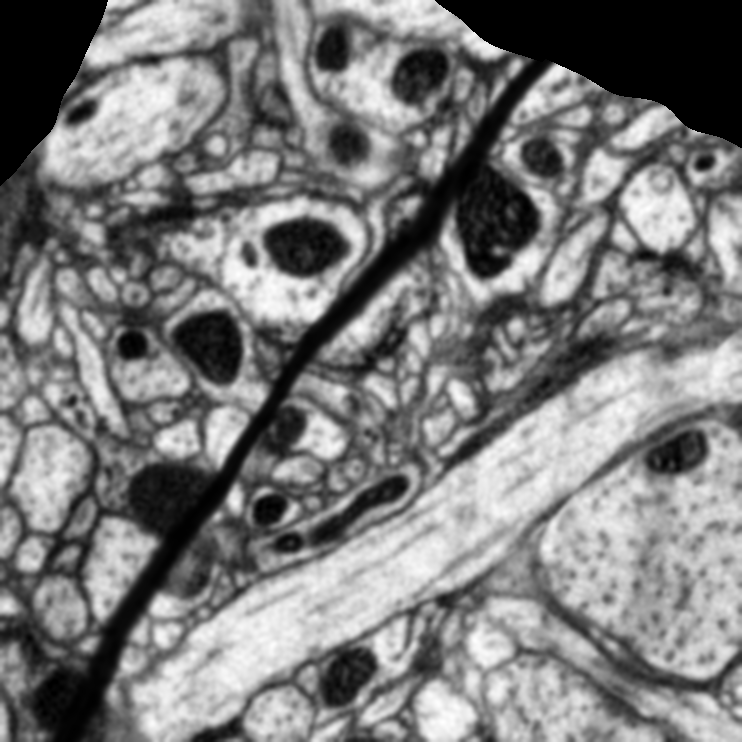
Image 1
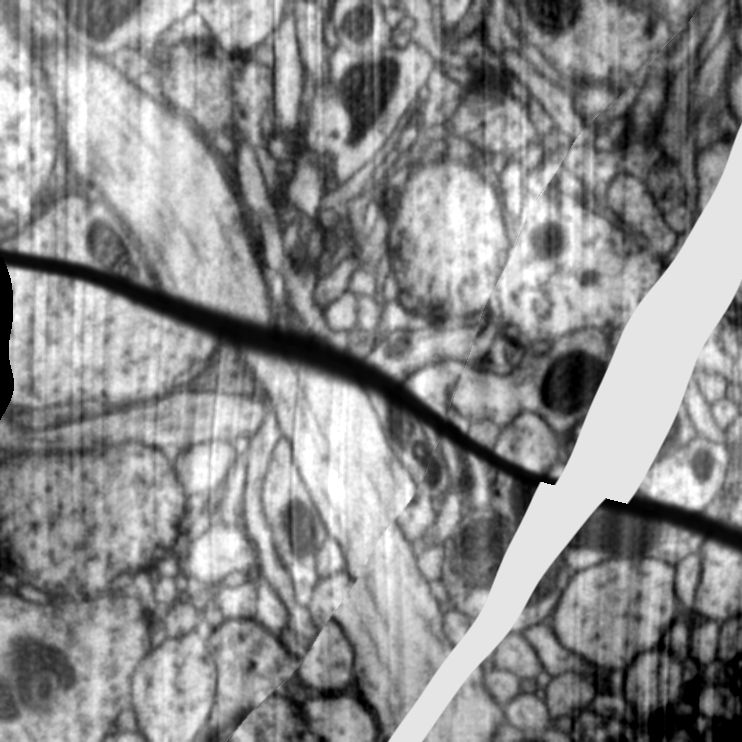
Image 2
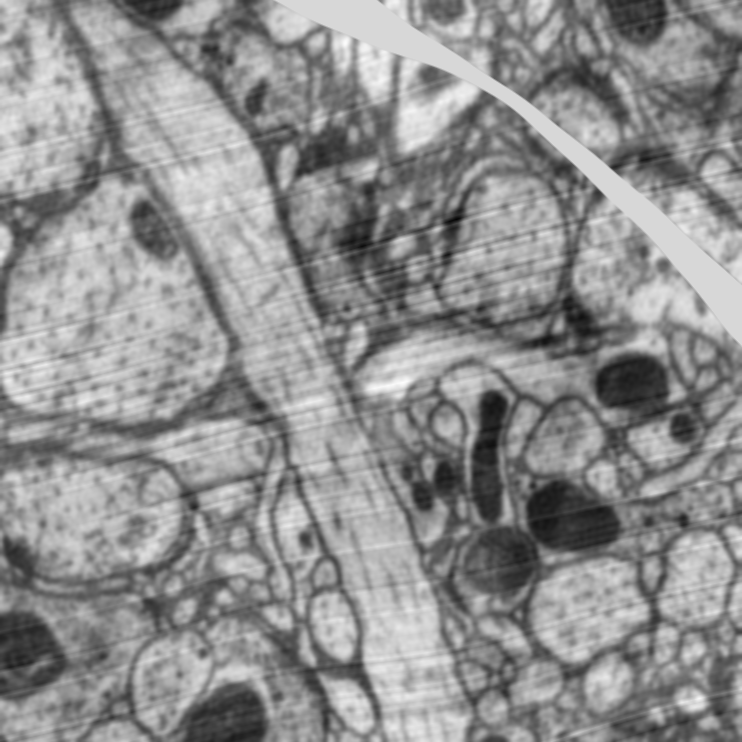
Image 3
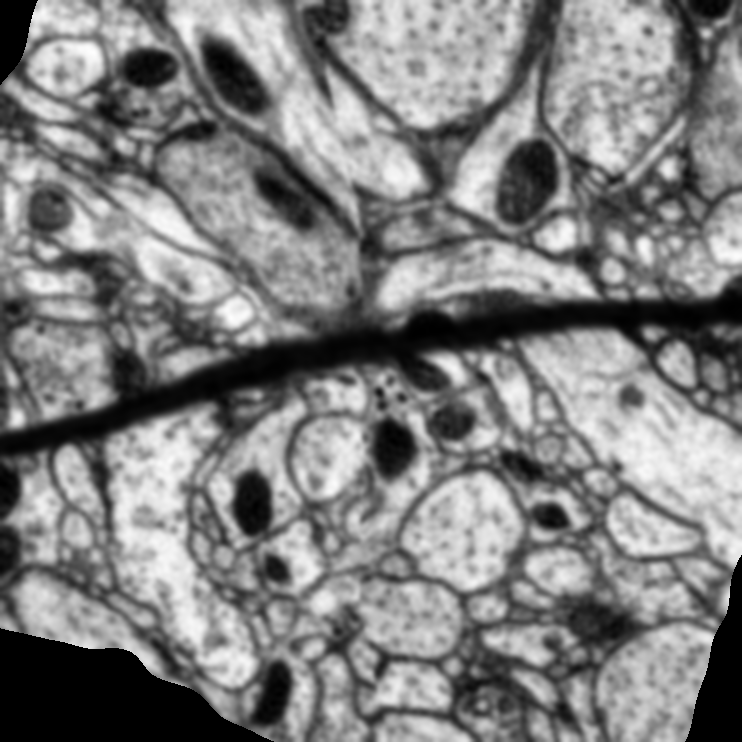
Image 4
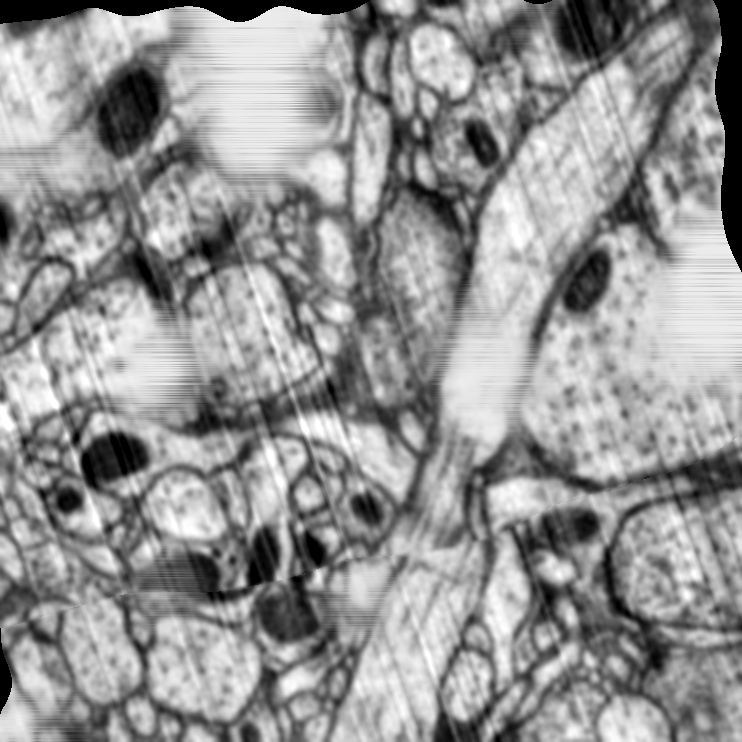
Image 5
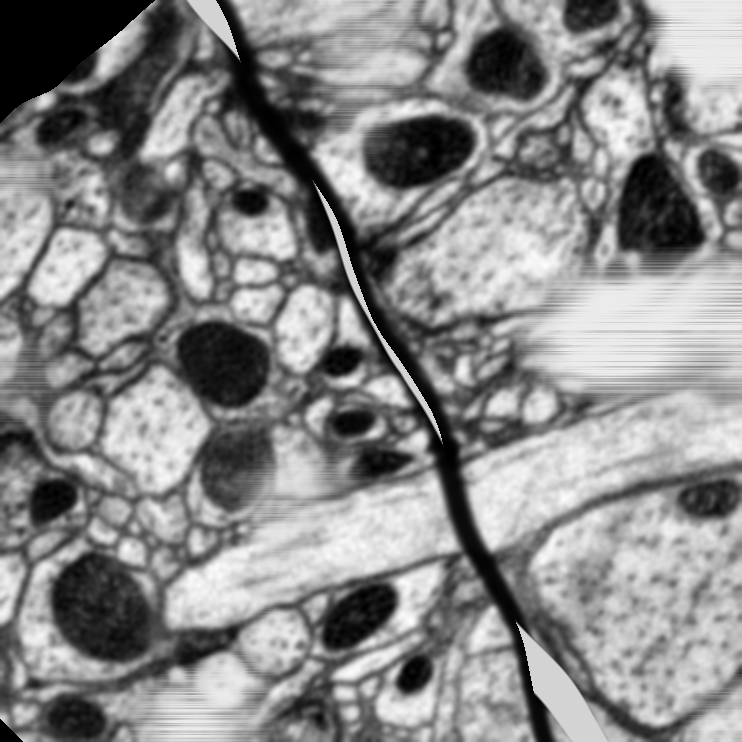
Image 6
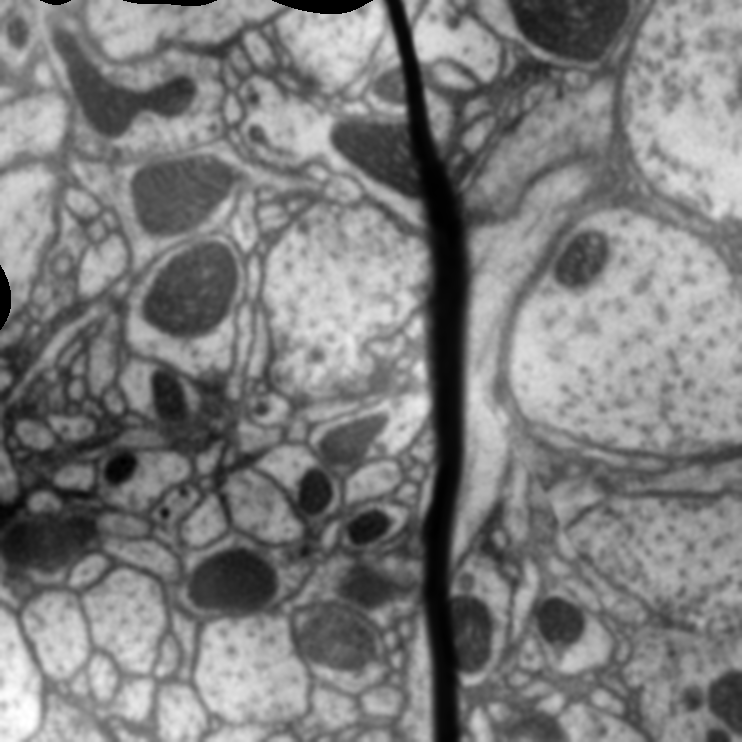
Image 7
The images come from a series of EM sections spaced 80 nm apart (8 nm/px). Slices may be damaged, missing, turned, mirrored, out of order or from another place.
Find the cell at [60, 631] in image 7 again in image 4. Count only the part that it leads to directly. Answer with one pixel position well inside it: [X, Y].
[408, 683]

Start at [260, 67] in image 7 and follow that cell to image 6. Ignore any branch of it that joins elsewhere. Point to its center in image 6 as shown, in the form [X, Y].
[660, 61]

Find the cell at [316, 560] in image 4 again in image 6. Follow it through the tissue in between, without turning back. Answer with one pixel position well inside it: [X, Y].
[253, 222]

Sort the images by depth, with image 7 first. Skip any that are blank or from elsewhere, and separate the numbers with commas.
7, 6, 1, 2, 3, 5, 4

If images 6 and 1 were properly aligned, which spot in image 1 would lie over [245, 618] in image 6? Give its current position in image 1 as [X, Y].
[240, 702]

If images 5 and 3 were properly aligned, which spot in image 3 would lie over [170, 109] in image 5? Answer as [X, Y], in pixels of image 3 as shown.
[592, 13]

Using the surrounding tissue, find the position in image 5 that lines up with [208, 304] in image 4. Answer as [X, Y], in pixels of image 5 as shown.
[319, 284]

